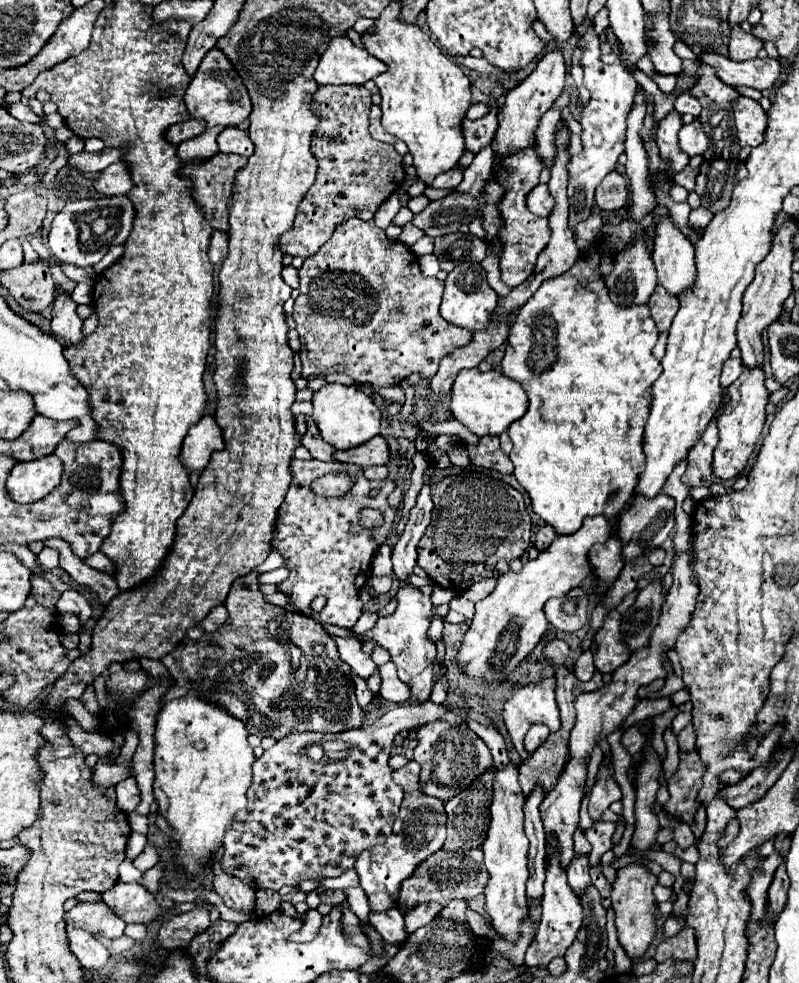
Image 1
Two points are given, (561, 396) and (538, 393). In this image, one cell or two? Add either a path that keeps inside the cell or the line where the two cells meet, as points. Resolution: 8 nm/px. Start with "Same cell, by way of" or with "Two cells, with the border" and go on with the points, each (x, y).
Same cell, by way of (549, 393)

